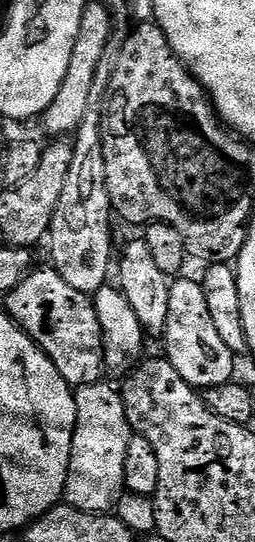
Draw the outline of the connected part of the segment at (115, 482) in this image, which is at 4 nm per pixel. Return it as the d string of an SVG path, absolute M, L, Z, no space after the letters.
M105 384L82 385L75 393L77 426L71 443L71 467L63 501L88 513L109 513L125 489L123 462L127 459L131 430L120 392Z

